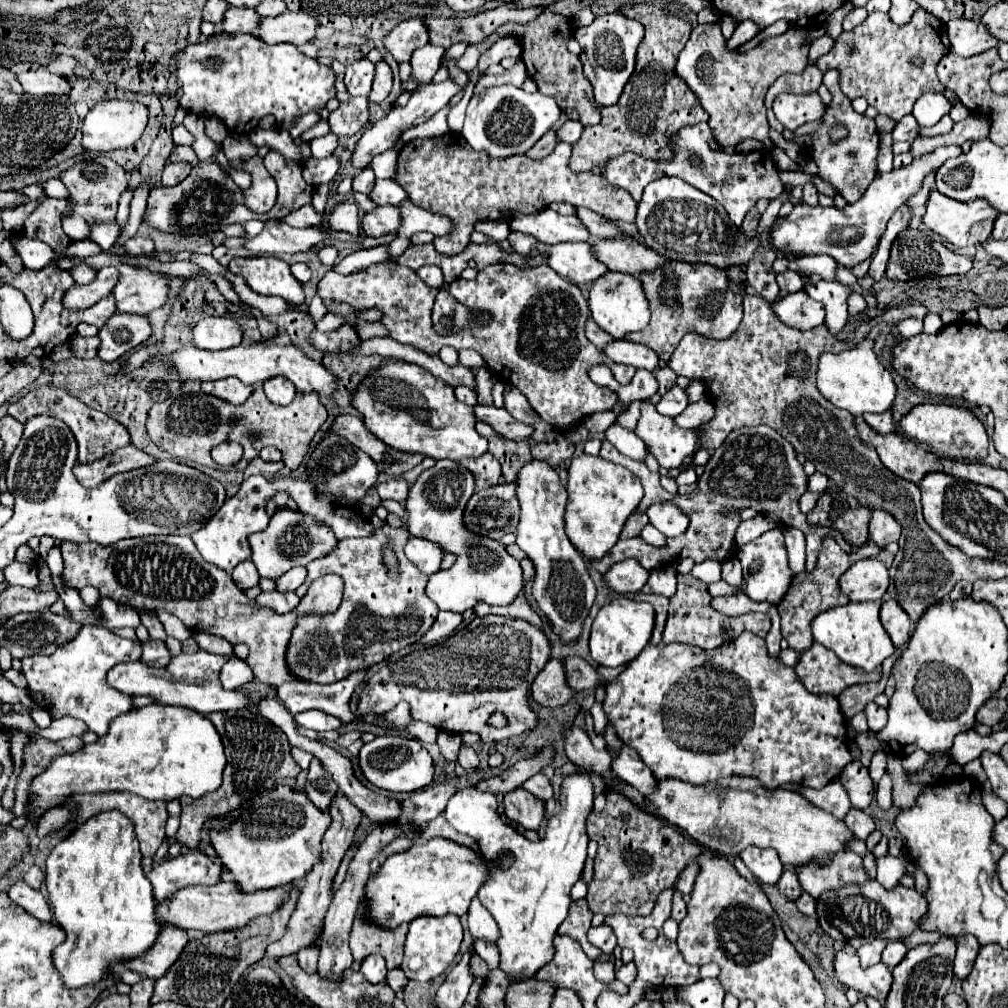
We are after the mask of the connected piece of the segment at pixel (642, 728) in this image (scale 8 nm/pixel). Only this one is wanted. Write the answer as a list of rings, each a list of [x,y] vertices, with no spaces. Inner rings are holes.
[[[743,632],[741,636],[737,636],[733,642],[723,644],[721,648],[715,650],[701,650],[697,646],[689,646],[689,644],[647,644],[643,648],[643,652],[633,658],[625,670],[609,682],[607,686],[607,696],[603,702],[605,714],[607,718],[615,724],[615,732],[617,736],[631,748],[637,750],[637,754],[641,756],[641,760],[651,768],[653,776],[657,780],[663,778],[677,778],[689,784],[707,784],[707,782],[715,782],[717,778],[729,778],[729,776],[753,776],[759,778],[765,786],[777,788],[781,784],[799,784],[799,786],[809,786],[815,790],[821,790],[823,786],[827,786],[831,780],[835,780],[843,768],[853,760],[845,742],[845,718],[843,712],[839,708],[839,702],[835,696],[829,694],[811,694],[807,692],[807,688],[801,684],[801,680],[797,678],[793,668],[785,668],[785,664],[781,664],[777,658],[769,660],[767,652],[765,652],[765,642],[759,636],[753,636],[749,632]]]

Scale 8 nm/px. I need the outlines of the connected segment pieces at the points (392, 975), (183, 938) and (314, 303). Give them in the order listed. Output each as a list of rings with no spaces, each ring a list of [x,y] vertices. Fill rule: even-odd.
[[[401,968],[389,970],[389,974],[387,974],[387,982],[389,982],[389,986],[391,986],[395,992],[397,992],[397,990],[403,990],[403,988],[407,986],[407,978],[405,978],[405,974],[403,974]]]
[[[163,926],[157,940],[145,954],[125,960],[123,964],[125,964],[125,968],[129,968],[141,976],[157,980],[157,976],[163,976],[169,970],[169,964],[173,964],[173,960],[177,960],[177,956],[181,954],[181,948],[185,948],[187,942],[189,942],[189,938],[185,932],[181,932],[179,928],[173,928],[173,926]]]
[[[316,294],[309,304],[308,309],[309,316],[315,322],[323,318],[327,312],[328,312],[327,307],[323,303],[320,296]]]

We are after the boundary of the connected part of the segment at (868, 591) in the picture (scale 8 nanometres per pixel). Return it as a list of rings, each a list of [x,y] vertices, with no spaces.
[[[877,558],[859,560],[847,572],[843,572],[843,576],[839,578],[839,586],[851,602],[879,600],[889,586],[887,566]]]

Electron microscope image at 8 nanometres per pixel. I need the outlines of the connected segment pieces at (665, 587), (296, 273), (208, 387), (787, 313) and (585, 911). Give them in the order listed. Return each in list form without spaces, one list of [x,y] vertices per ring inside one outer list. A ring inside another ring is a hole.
[[[663,564],[655,570],[651,570],[649,586],[651,586],[653,592],[671,598],[673,592],[677,590],[677,572],[675,572],[675,568],[671,564]]]
[[[295,263],[290,267],[291,273],[293,276],[300,282],[304,283],[310,280],[311,270],[305,263]]]
[[[233,378],[203,384],[201,390],[205,394],[221,398],[221,400],[225,400],[229,404],[243,404],[253,394],[253,386],[245,386],[245,384],[241,384],[239,380],[233,380]]]
[[[803,290],[787,294],[777,304],[771,304],[771,308],[777,312],[783,324],[797,330],[811,330],[815,326],[821,326],[825,320],[825,310],[821,308],[821,304],[805,296]]]
[[[575,900],[575,902],[571,902],[569,916],[567,916],[565,922],[561,924],[559,934],[567,934],[567,936],[575,938],[575,940],[581,944],[583,952],[585,952],[591,960],[595,960],[595,958],[601,954],[601,950],[595,948],[595,946],[591,946],[591,944],[587,942],[587,930],[589,930],[589,926],[591,926],[591,918],[593,918],[593,914],[591,914],[587,902],[585,902],[585,900]]]

